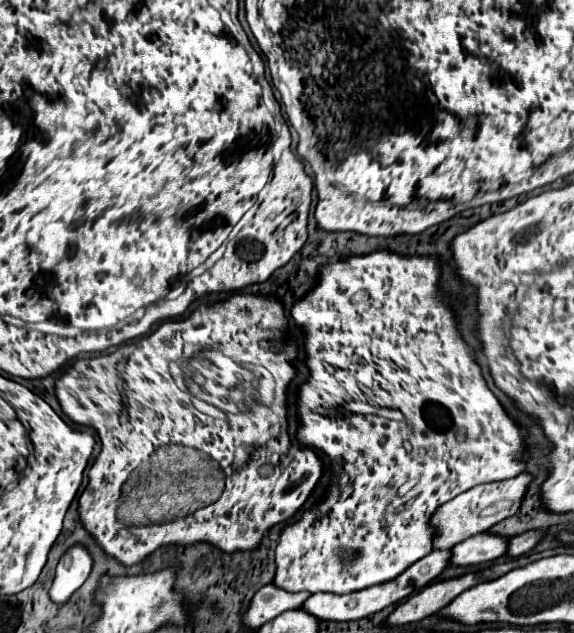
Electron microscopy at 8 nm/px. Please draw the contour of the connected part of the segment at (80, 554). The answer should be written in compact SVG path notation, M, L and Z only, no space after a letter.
M75 545L71 547L59 561L57 565L57 573L55 573L55 581L51 585L51 599L55 603L67 603L71 599L71 595L85 583L85 579L91 573L91 557L87 553L85 547Z

